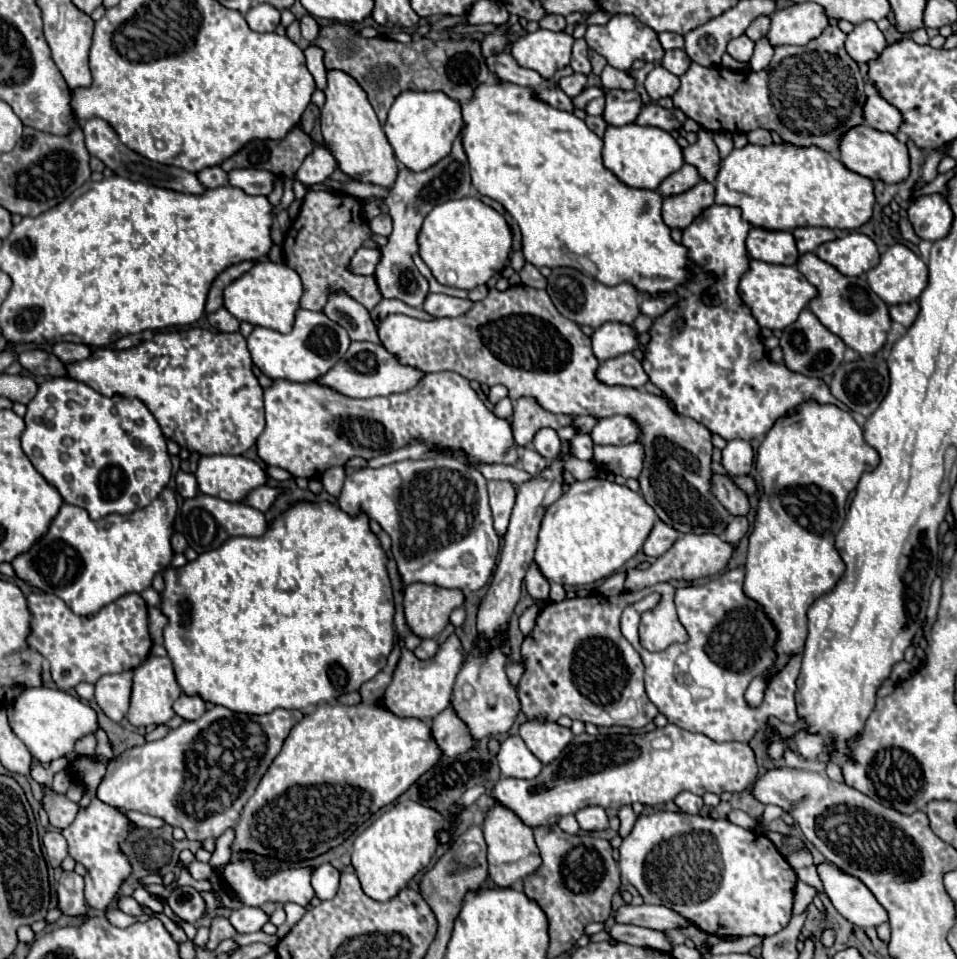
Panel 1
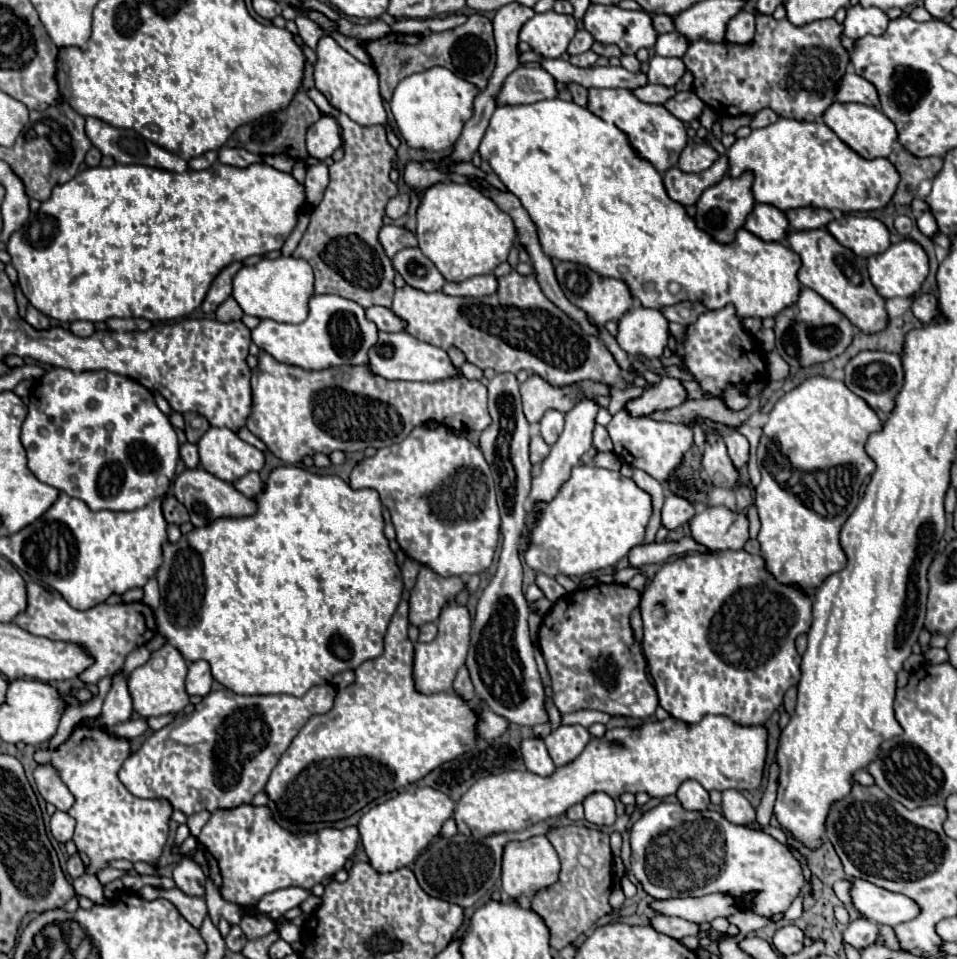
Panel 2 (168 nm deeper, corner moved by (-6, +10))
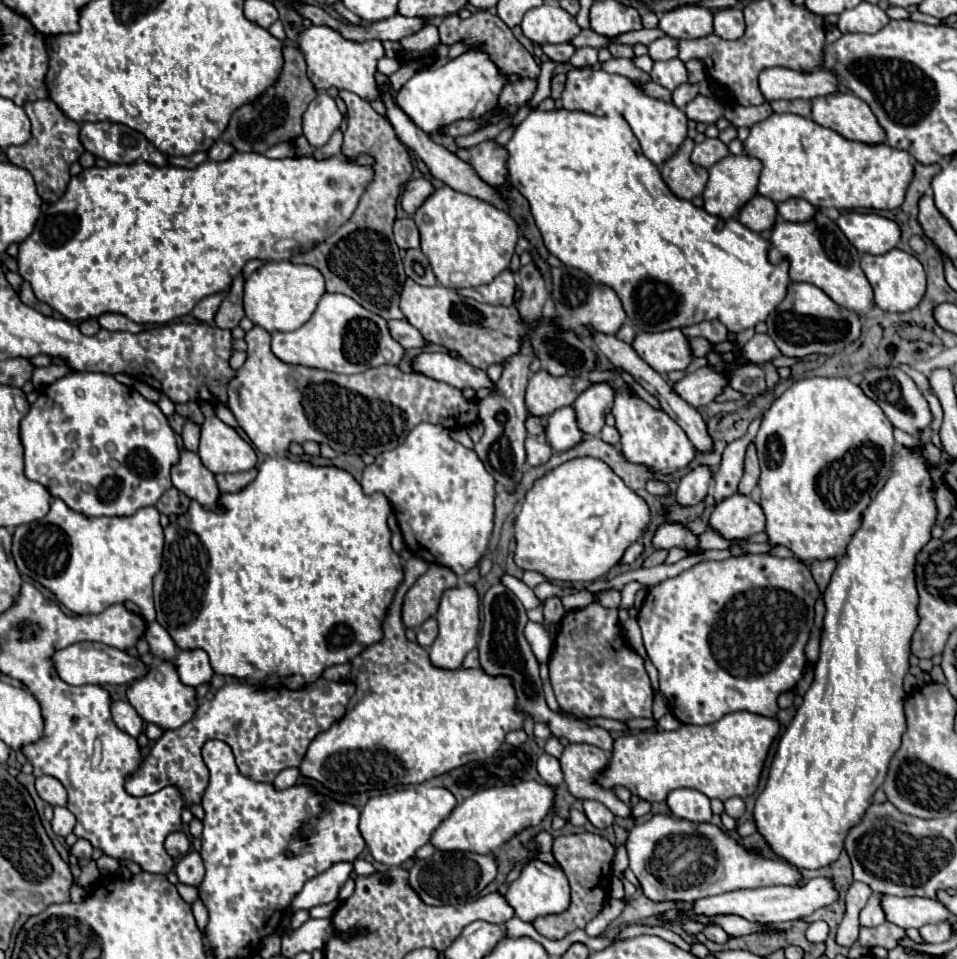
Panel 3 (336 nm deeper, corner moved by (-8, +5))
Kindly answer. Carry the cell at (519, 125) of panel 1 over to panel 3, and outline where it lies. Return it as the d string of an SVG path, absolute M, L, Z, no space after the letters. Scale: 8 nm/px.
M561 109L561 111L531 111L529 117L519 123L515 135L511 137L511 141L505 147L509 151L507 167L509 167L511 183L529 201L535 223L537 223L541 235L543 235L543 241L545 241L547 249L551 251L551 255L555 255L559 261L563 261L569 267L585 271L587 275L591 275L591 279L595 283L611 287L617 293L617 297L621 299L623 309L625 309L627 317L635 323L637 331L653 333L653 331L683 329L683 327L689 327L689 325L695 325L695 323L701 323L701 321L719 319L729 331L741 333L749 327L755 327L759 321L765 321L767 315L785 297L787 285L789 285L789 263L781 261L777 265L771 265L767 261L769 241L763 239L761 233L755 233L755 231L747 229L737 219L723 221L721 229L719 229L719 217L707 213L703 207L695 207L691 201L685 201L685 199L679 199L677 195L673 195L673 191L661 179L659 169L643 155L637 137L633 135L631 127L625 123L623 117L609 119L609 117L597 117L597 115L591 115L591 113L567 111L567 109Z

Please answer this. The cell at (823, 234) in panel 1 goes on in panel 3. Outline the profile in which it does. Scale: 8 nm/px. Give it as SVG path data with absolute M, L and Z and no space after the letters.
M787 199L787 201L781 201L777 205L777 213L785 221L801 223L801 221L813 219L815 207L809 201L805 201L805 199Z

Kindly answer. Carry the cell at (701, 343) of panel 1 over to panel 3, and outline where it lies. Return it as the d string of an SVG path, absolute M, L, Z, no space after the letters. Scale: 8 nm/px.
M727 155L727 157L723 157L721 161L717 161L709 169L709 181L707 181L707 187L703 191L703 199L705 199L703 207L711 215L717 215L721 221L735 217L739 213L739 209L755 195L761 169L763 169L761 161L757 157L751 157L751 155Z

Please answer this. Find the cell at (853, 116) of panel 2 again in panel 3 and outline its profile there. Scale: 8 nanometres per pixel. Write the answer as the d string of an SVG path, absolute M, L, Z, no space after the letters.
M837 91L837 95L823 95L811 99L811 119L829 127L851 141L885 143L885 131L877 123L869 105L853 93Z

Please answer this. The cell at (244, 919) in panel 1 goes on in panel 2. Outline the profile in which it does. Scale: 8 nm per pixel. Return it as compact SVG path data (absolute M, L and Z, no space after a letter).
M283 888L283 890L277 890L277 892L265 894L257 902L255 912L265 914L265 916L269 916L273 920L279 920L289 908L299 906L307 896L309 896L309 892L303 890L303 888Z

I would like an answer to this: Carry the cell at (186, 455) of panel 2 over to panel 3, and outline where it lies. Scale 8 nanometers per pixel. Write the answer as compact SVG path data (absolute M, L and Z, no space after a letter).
M187 419L185 425L183 425L181 437L183 437L183 445L185 445L187 449L197 451L197 447L199 447L199 425L193 423L191 419Z

